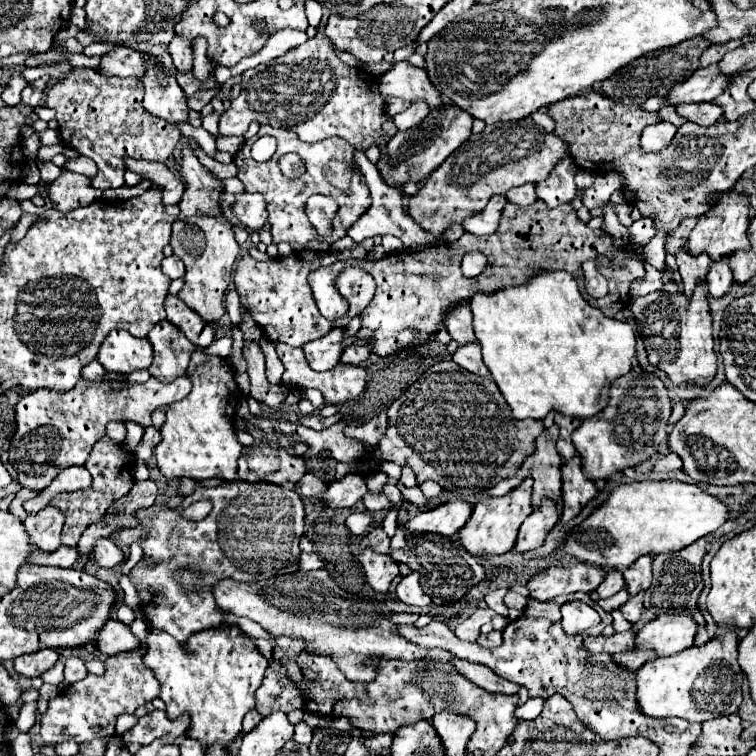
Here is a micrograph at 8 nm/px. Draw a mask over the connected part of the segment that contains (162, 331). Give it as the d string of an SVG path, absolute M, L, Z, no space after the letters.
M161 320L149 334L147 334L155 358L149 366L149 374L159 378L161 382L171 382L171 378L183 376L187 370L187 362L191 350L195 346L185 338L185 334L167 320Z

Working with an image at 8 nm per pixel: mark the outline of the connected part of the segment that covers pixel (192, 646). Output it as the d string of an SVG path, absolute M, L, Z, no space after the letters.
M223 624L217 628L207 628L197 634L191 634L185 644L179 644L173 636L163 630L149 628L147 632L147 652L143 664L153 670L155 678L161 684L159 698L167 704L167 716L175 720L179 714L191 714L189 736L197 738L205 748L213 742L227 746L239 732L243 716L255 706L255 690L261 686L269 660L259 652L253 638L249 638L237 624Z

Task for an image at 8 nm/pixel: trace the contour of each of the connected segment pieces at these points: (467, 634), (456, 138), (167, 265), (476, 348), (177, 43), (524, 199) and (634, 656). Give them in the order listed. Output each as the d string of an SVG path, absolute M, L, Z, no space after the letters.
M477 608L474 614L461 622L455 629L456 636L461 640L476 642L480 636L481 626L490 623L494 630L503 630L508 625L508 619L497 614L494 610Z
M445 102L443 106L431 110L419 126L397 132L395 138L389 140L389 156L377 162L383 180L387 180L387 184L391 186L405 184L409 180L413 182L425 180L431 174L431 170L435 170L453 150L457 150L471 136L473 120L475 118L467 114L463 108L455 106L453 102Z
M175 254L169 258L163 258L161 268L163 268L163 274L169 278L183 278L183 274L185 274L185 266Z
M469 342L465 346L459 346L453 354L453 362L459 364L463 370L473 372L473 374L489 376L489 370L487 370L487 366L483 364L483 358L481 358L479 342Z
M175 34L173 40L169 42L169 54L175 62L175 68L177 70L189 70L193 66L193 54L191 54L191 40L181 36L181 34Z
M527 182L527 184L521 184L521 186L515 186L511 188L505 198L517 206L529 206L531 202L537 200L537 194L535 194L535 184Z
M625 650L625 652L619 652L615 654L615 662L625 666L627 670L637 670L641 668L645 662L649 662L651 658L655 658L655 652L653 650Z

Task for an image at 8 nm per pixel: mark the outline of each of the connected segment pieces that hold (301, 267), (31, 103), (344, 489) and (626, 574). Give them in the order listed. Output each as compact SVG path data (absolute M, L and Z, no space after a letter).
M355 248L355 250L345 250L345 252L311 252L311 250L301 250L291 254L291 258L277 258L273 262L257 262L251 256L243 256L235 268L235 278L233 284L241 296L241 304L251 312L253 320L263 328L263 332L273 340L273 342L285 342L291 346L303 346L311 340L317 340L325 336L331 328L335 326L347 326L349 320L355 316L355 310L349 308L349 312L343 318L337 318L329 322L327 318L321 316L317 310L315 298L311 294L307 276L311 270L329 266L337 260L345 258L367 258L365 248Z
M27 86L27 88L23 90L23 104L25 104L27 108L31 108L31 110L37 110L37 108L41 106L41 98L43 98L43 94L37 92L37 90L33 90L31 86Z
M347 474L343 480L335 480L325 490L321 502L331 508L349 508L357 500L361 500L367 494L365 476L361 474Z
M641 556L627 570L623 570L623 578L629 594L637 594L651 586L651 556Z

